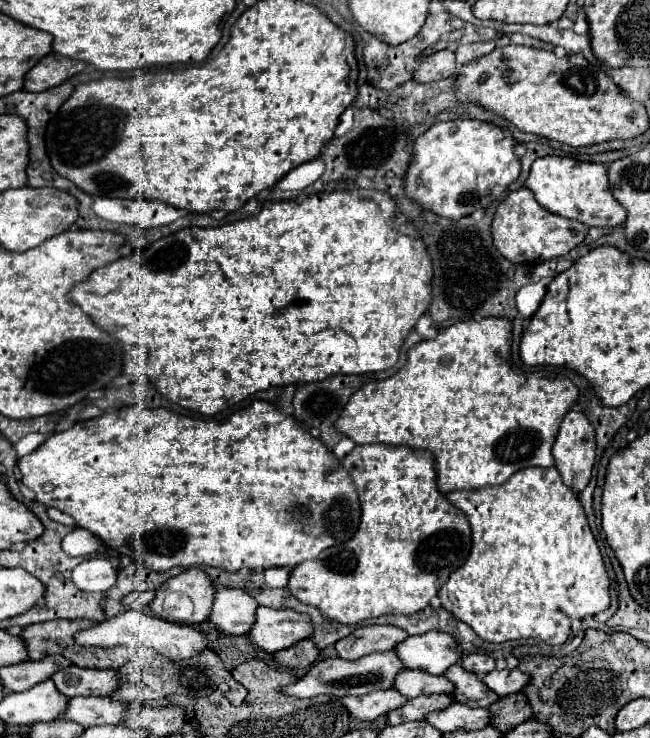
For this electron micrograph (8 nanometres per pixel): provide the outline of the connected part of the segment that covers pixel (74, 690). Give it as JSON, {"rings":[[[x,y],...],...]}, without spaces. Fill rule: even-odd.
{"rings":[[[70,665],[56,675],[52,675],[52,681],[60,691],[64,691],[66,697],[82,695],[110,696],[118,687],[116,671],[112,669],[82,669],[76,665]]]}

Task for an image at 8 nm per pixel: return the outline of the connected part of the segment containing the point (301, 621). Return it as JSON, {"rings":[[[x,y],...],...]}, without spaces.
{"rings":[[[266,607],[256,609],[256,621],[248,631],[248,639],[252,645],[276,653],[282,651],[296,641],[310,637],[312,625],[306,615],[296,611],[274,611]]]}

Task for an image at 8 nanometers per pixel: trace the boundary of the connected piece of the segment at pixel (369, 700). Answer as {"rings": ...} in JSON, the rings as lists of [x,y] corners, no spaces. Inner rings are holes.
{"rings":[[[394,689],[388,691],[374,691],[372,695],[364,697],[344,697],[340,703],[348,709],[348,713],[358,721],[374,721],[380,715],[386,715],[388,711],[404,705],[408,699],[400,695]]]}

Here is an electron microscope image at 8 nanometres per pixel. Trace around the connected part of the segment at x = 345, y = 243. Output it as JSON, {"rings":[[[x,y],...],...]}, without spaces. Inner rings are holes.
{"rings":[[[354,189],[354,191],[332,191],[308,195],[302,203],[296,201],[266,201],[262,211],[244,221],[228,223],[222,227],[202,229],[190,227],[174,235],[162,237],[140,253],[122,257],[106,267],[96,269],[86,281],[76,283],[68,291],[68,299],[86,311],[96,327],[118,339],[124,347],[124,367],[122,375],[130,377],[134,383],[146,379],[164,399],[182,409],[196,411],[200,415],[212,417],[230,405],[254,395],[256,391],[266,391],[270,387],[284,387],[290,383],[316,383],[318,379],[328,379],[332,375],[362,375],[386,371],[398,361],[400,347],[406,335],[414,329],[416,321],[426,313],[430,297],[432,261],[428,259],[422,237],[416,235],[412,223],[398,211],[396,203],[388,193]]]}

